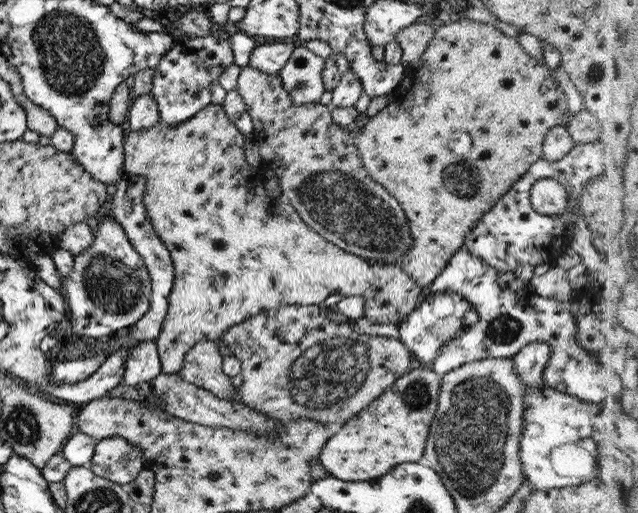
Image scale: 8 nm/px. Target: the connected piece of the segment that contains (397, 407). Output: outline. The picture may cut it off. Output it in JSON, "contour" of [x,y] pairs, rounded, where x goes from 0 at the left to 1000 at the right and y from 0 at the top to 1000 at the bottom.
{"contour":[[[650,710],[509,862],[498,885],[503,910],[522,932],[569,940],[594,932],[619,904],[661,899],[657,893],[663,893],[669,838],[683,803],[690,737],[672,715]]]}

